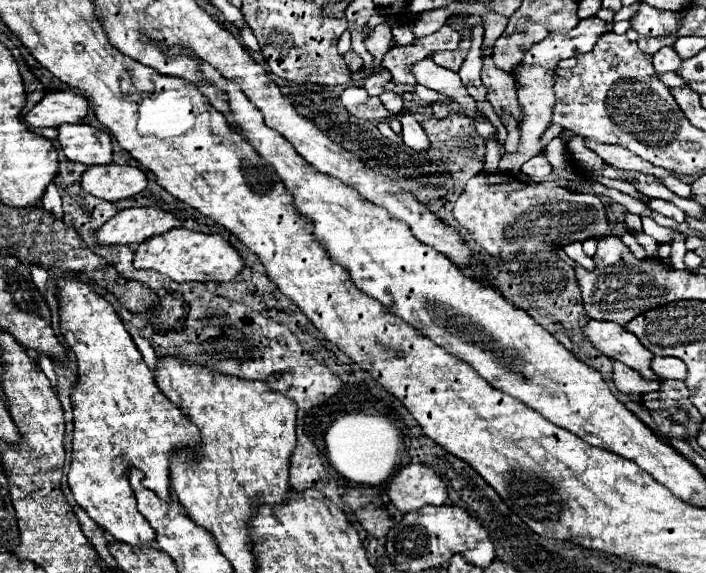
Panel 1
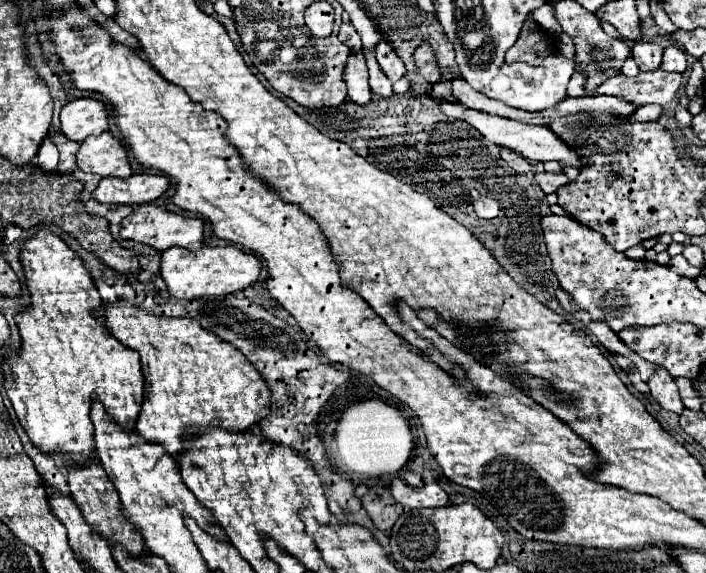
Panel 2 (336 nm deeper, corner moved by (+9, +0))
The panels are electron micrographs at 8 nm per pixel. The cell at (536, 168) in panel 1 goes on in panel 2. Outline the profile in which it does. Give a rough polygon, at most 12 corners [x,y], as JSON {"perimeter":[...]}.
{"perimeter":[[537,173],[535,183],[549,195],[567,185],[565,173]]}

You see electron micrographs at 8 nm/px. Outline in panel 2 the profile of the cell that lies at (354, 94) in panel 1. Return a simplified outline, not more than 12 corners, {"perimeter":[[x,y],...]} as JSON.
{"perimeter":[[353,51],[345,67],[349,99],[357,105],[371,101],[367,65]]}

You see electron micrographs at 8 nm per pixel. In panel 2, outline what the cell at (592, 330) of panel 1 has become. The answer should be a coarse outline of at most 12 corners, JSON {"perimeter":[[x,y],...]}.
{"perimeter":[[657,365],[647,385],[663,409],[683,411],[673,377]]}

